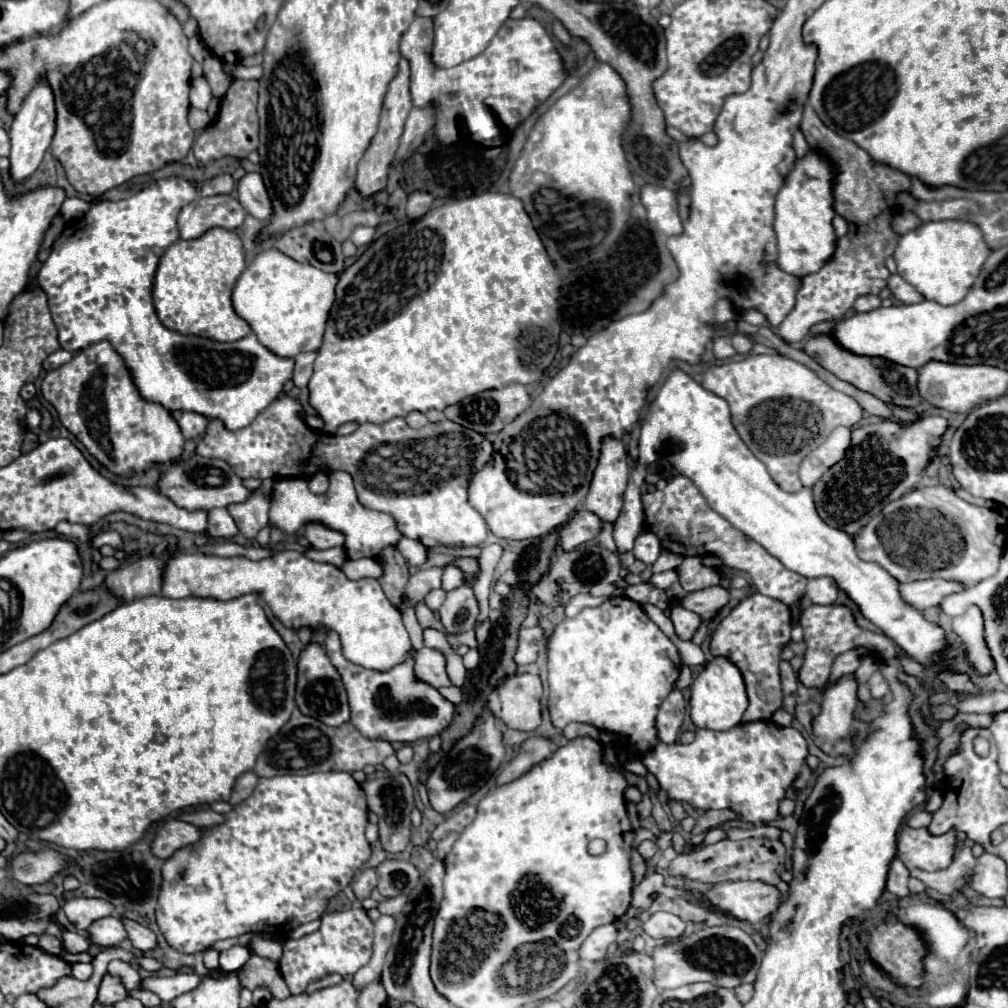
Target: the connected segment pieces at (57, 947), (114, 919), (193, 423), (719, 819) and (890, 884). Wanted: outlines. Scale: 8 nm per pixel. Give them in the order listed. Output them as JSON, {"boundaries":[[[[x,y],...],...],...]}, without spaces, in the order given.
{"boundaries":[[[[47,933],[39,937],[37,947],[39,947],[41,951],[49,953],[49,955],[61,955],[61,951],[63,951],[63,947],[61,947],[61,939],[57,939],[57,937],[53,937],[53,935],[47,935]]],[[[109,915],[109,917],[103,917],[103,919],[95,921],[87,931],[89,931],[91,941],[99,947],[119,945],[123,939],[127,939],[123,919],[119,919],[117,915]]],[[[183,413],[177,419],[177,423],[179,423],[179,429],[183,431],[183,437],[187,441],[199,439],[207,429],[207,419],[203,415],[197,415],[197,413]]],[[[731,809],[707,811],[707,813],[703,813],[701,817],[697,817],[697,825],[695,825],[693,833],[705,833],[705,831],[709,831],[709,829],[713,829],[713,827],[719,827],[719,825],[723,825],[725,821],[731,821],[731,819],[737,819],[737,817],[739,817],[739,815],[737,815],[735,811],[731,811]]],[[[895,857],[891,861],[889,873],[887,873],[887,891],[891,891],[897,897],[905,897],[905,895],[909,895],[907,881],[909,881],[909,871],[903,865],[903,861],[899,857]]]]}

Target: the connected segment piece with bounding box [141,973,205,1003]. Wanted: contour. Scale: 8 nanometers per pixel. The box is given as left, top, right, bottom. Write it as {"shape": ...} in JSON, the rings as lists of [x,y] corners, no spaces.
{"shape":[[[177,973],[177,975],[169,975],[169,977],[147,977],[141,981],[141,987],[157,993],[161,997],[161,1001],[169,1003],[171,999],[187,993],[187,991],[193,991],[205,977],[201,975],[183,975],[183,973]]]}

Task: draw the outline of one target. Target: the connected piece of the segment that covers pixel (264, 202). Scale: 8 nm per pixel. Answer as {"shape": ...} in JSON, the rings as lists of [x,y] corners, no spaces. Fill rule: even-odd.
{"shape":[[[247,173],[239,185],[239,203],[245,207],[245,211],[249,215],[253,215],[255,219],[267,219],[271,215],[271,203],[263,185],[263,179],[259,173]]]}

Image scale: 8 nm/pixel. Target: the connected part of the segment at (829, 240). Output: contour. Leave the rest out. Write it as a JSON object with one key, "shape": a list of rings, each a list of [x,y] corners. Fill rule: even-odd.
{"shape":[[[811,151],[805,159],[797,159],[793,171],[787,175],[787,181],[775,201],[775,225],[773,225],[775,235],[777,235],[777,261],[775,263],[785,273],[791,273],[795,277],[805,277],[805,275],[819,271],[831,259],[831,255],[835,251],[835,241],[837,241],[833,225],[831,225],[831,219],[835,215],[833,207],[831,207],[831,203],[833,203],[831,183],[833,183],[833,169],[831,169],[829,161],[825,161],[815,151]]]}

